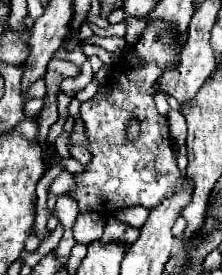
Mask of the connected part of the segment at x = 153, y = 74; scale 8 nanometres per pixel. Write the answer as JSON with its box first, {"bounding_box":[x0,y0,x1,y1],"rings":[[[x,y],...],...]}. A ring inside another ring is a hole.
{"bounding_box":[72,20,182,214],"rings":[[[156,20],[152,22],[144,34],[140,36],[140,40],[134,46],[134,52],[138,56],[142,56],[146,60],[144,66],[132,68],[132,70],[116,70],[110,74],[110,84],[108,84],[108,94],[96,94],[92,100],[84,102],[80,108],[80,116],[86,124],[86,134],[90,140],[88,150],[92,152],[92,162],[86,166],[84,174],[76,174],[76,190],[72,192],[72,196],[78,200],[80,212],[102,212],[108,214],[118,210],[118,208],[126,208],[126,206],[144,206],[144,208],[154,208],[156,204],[160,204],[164,198],[170,198],[172,194],[176,194],[176,182],[180,182],[180,170],[176,168],[176,154],[172,148],[172,140],[168,134],[168,124],[166,118],[158,114],[156,106],[154,106],[154,84],[158,82],[158,78],[164,74],[164,70],[172,68],[178,60],[178,52],[180,52],[180,44],[182,38],[176,38],[174,34],[170,34],[168,24]],[[130,116],[136,116],[140,120],[140,138],[136,142],[128,142],[126,138],[126,122]]]}

